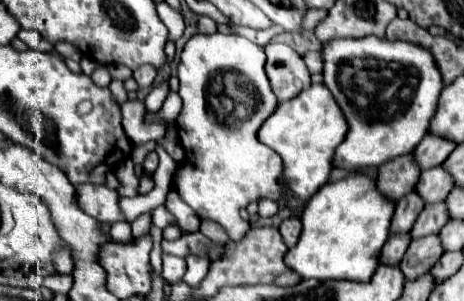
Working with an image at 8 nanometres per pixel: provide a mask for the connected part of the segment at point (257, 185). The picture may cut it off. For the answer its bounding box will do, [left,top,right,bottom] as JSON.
[172,33,284,241]

